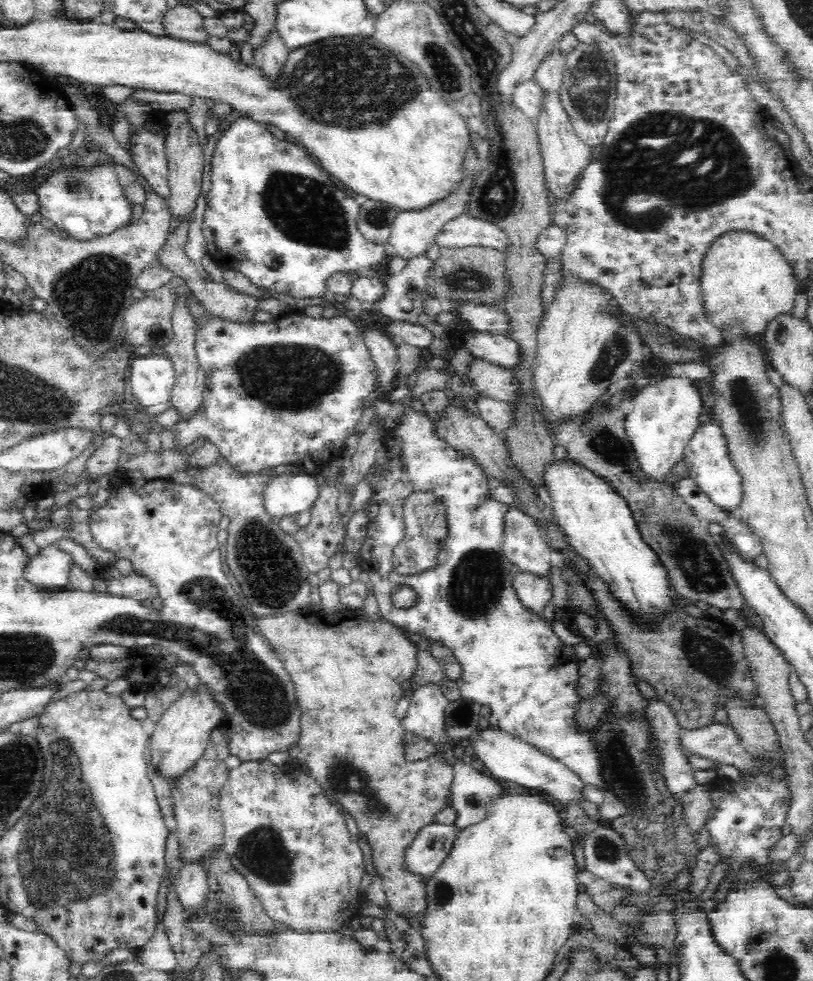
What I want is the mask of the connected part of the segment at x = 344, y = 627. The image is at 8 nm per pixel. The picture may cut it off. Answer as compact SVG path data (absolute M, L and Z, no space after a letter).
M340 608L339 615L337 617L327 616L326 614L311 613L308 610L284 613L283 615L268 615L259 618L254 618L255 628L258 633L264 637L274 650L280 655L284 668L287 670L287 674L291 677L292 683L296 691L296 697L298 697L298 705L302 711L300 718L300 740L299 746L300 753L298 761L302 763L307 770L310 770L310 776L320 785L320 788L332 798L332 802L338 806L338 808L344 808L352 820L358 824L360 828L360 834L362 838L366 840L366 844L370 846L372 850L372 861L378 876L382 877L382 885L384 893L386 894L388 906L387 909L400 915L402 918L410 917L416 919L416 921L424 922L424 918L427 916L427 880L424 875L415 874L406 867L406 852L408 846L412 844L412 840L418 836L420 829L428 824L434 822L434 816L446 808L450 804L450 798L452 798L452 782L454 780L453 767L450 762L444 758L441 752L436 752L432 756L419 761L410 761L406 758L404 753L404 727L402 726L402 719L396 717L394 710L396 710L396 704L398 700L403 697L404 691L401 689L402 682L410 680L412 674L414 674L415 664L417 659L415 658L416 644L414 644L402 629L396 627L385 619L380 624L371 624L361 619L361 609L348 610L347 608Z

